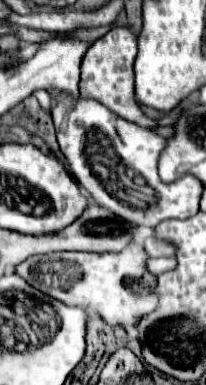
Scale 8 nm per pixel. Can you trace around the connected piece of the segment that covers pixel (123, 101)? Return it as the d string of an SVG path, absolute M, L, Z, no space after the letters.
M112 26L108 30L108 34L98 38L90 46L90 50L86 52L86 56L82 60L82 78L80 78L82 94L86 94L86 98L94 98L94 100L102 102L106 108L110 108L114 114L122 116L124 120L155 129L159 126L156 120L144 116L140 106L134 102L134 70L132 70L132 64L136 60L136 54L138 54L136 32L130 26Z

